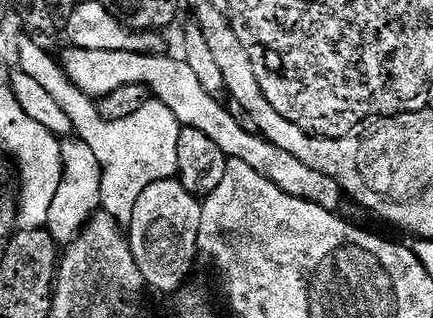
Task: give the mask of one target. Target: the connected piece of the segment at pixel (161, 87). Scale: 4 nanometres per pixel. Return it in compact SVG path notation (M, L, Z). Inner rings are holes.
M71 46L70 51L63 50L60 62L67 77L84 94L97 101L116 89L124 89L124 85L145 85L157 102L168 105L172 113L183 127L200 129L204 137L212 137L216 145L226 154L227 160L244 161L244 165L252 165L256 173L260 173L268 181L272 181L284 193L309 203L320 205L332 212L339 210L344 192L341 185L332 177L304 165L304 161L292 157L292 153L284 153L276 145L262 138L254 131L244 129L242 119L234 116L226 107L218 104L215 96L209 95L200 85L196 73L186 64L185 58L169 59L166 53L139 53L136 51L97 51Z

